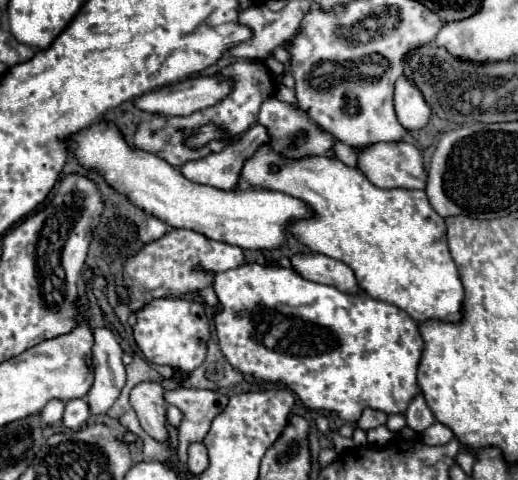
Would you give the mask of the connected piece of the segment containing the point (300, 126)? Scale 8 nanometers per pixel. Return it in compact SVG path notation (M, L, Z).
M267 98L261 104L257 122L263 124L265 128L269 128L269 136L271 136L273 148L277 152L289 156L289 158L301 158L301 156L311 156L311 154L333 156L331 144L333 144L335 136L329 134L329 132L325 132L313 120L309 120L309 116L305 116L305 112L301 112L297 106L289 108L289 104L281 104L277 98Z

